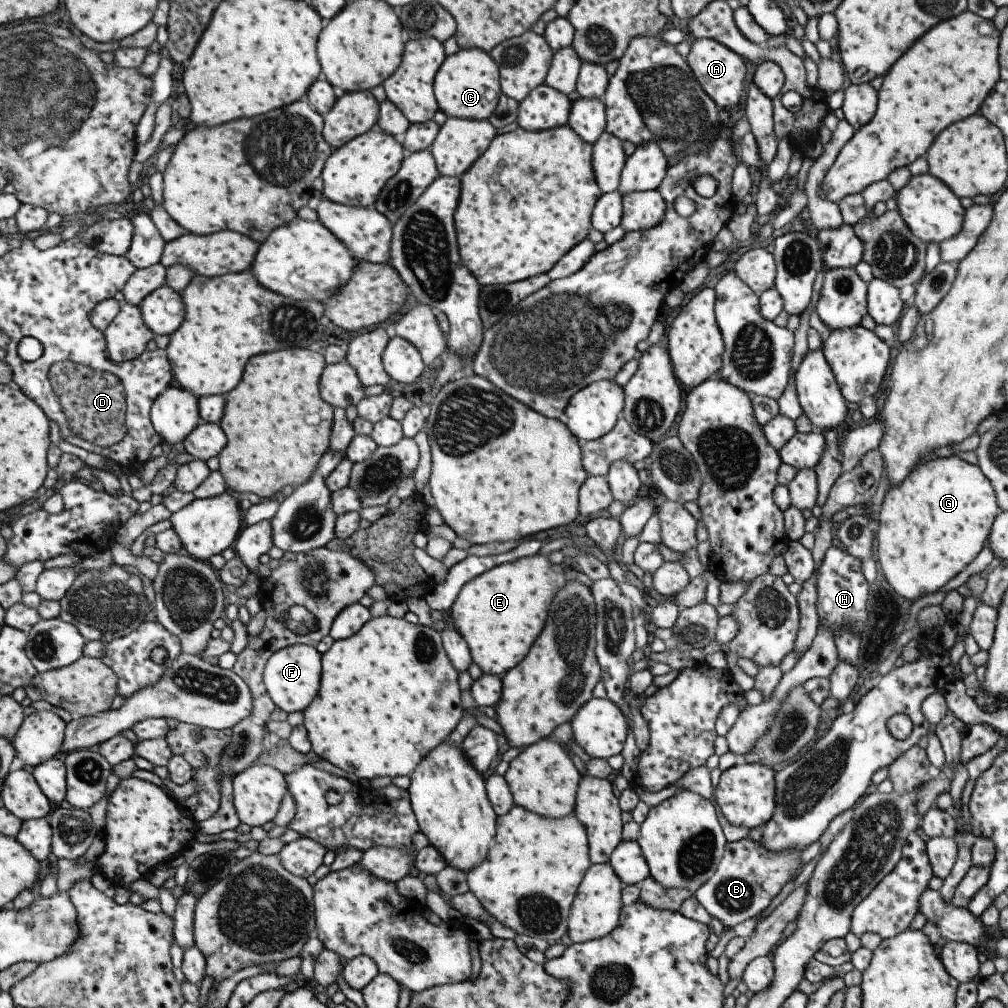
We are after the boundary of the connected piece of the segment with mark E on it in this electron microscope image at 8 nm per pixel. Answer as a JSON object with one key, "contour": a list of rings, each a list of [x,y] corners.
{"contour":[[[537,552],[534,555],[519,557],[517,560],[495,565],[479,576],[468,580],[460,588],[449,608],[449,618],[456,631],[467,643],[472,662],[477,664],[482,674],[500,677],[522,661],[544,627],[551,599],[565,583],[563,568],[559,564],[549,562],[547,555]]]}

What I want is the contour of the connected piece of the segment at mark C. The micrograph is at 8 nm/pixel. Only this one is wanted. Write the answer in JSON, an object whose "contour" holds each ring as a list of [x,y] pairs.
{"contour":[[[459,49],[455,54],[446,55],[445,60],[439,65],[437,72],[434,74],[432,82],[432,91],[438,104],[438,110],[447,117],[487,121],[501,94],[499,77],[497,62],[493,62],[489,54],[481,49]]]}

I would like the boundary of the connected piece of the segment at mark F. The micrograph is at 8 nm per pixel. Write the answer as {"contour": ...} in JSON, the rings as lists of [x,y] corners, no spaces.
{"contour":[[[291,645],[275,651],[265,663],[262,672],[264,689],[273,704],[289,712],[302,711],[317,696],[320,687],[320,653],[309,645]]]}

